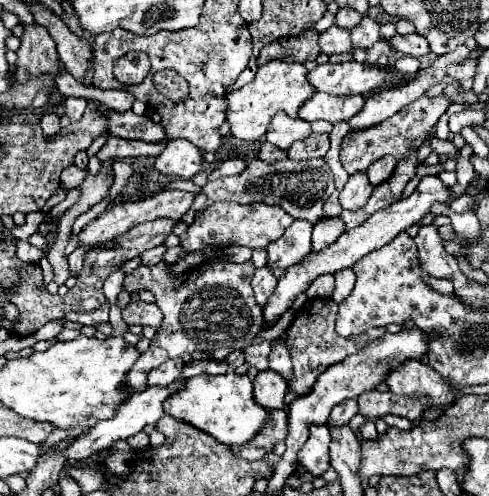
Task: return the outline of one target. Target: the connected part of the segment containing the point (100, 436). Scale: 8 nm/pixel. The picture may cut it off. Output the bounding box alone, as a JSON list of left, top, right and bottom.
[64,379,184,461]

